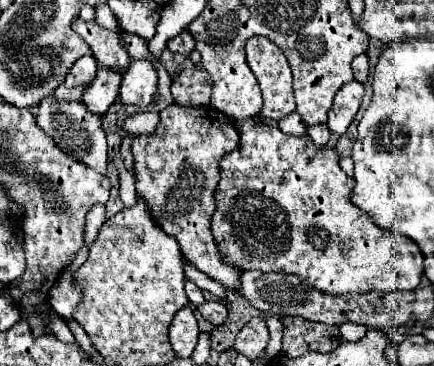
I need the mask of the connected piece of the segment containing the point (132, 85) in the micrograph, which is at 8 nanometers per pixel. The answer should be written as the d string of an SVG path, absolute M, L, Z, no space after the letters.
M133 61L121 81L121 103L147 107L157 91L157 71L149 61Z

